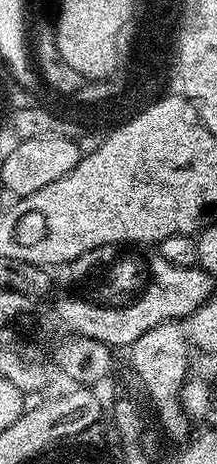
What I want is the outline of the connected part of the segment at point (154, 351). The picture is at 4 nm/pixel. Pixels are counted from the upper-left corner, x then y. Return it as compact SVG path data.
M180 321L155 324L155 328L143 332L139 340L135 340L127 347L127 354L133 361L133 370L141 374L142 380L145 381L145 390L153 401L152 413L164 437L170 443L171 441L184 443L190 437L191 419L185 413L184 404L181 402L181 391L187 381L185 373L189 370L189 350L191 351L191 343L187 337L187 330Z

